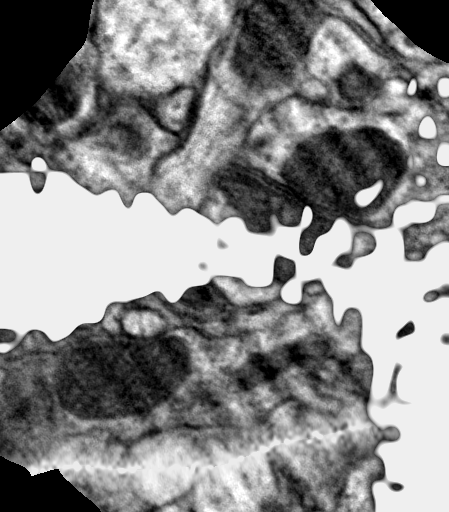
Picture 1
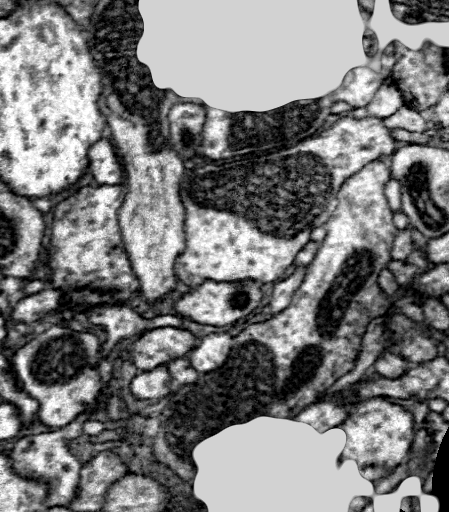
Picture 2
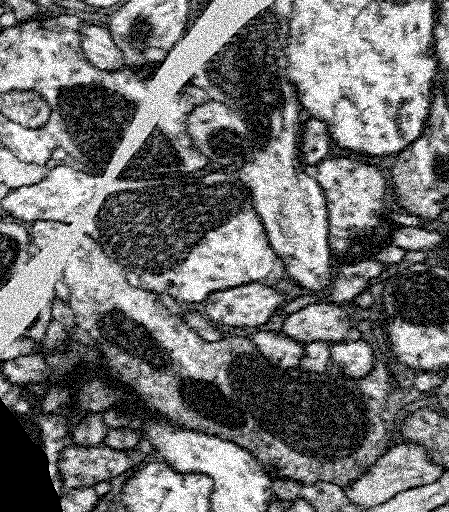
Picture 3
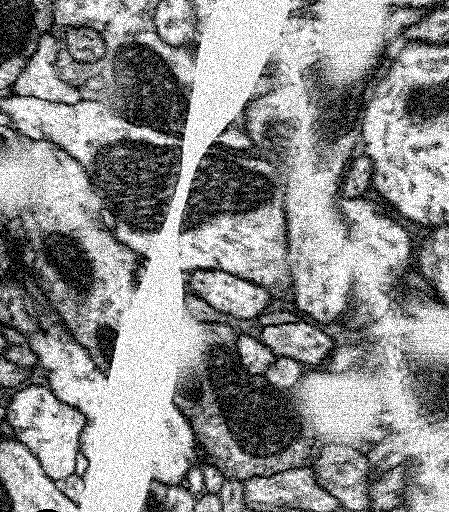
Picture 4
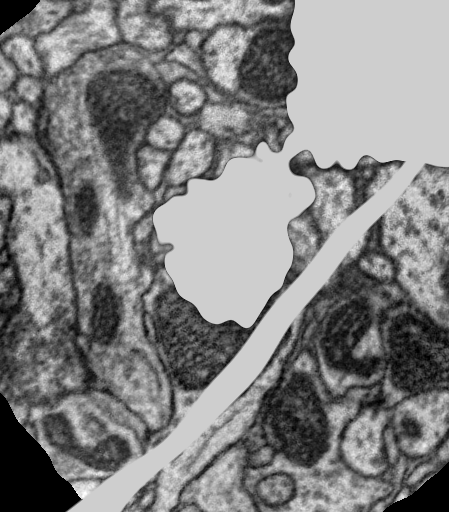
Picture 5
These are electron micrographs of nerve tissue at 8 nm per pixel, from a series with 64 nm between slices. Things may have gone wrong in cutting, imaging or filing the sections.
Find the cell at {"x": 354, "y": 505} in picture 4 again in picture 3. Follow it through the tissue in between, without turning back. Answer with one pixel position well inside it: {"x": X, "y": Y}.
{"x": 436, "y": 433}

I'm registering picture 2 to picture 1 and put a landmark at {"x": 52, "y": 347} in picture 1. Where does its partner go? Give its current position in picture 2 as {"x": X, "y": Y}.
{"x": 152, "y": 428}

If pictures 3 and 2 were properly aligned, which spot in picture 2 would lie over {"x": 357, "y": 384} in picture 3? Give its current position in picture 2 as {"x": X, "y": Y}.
{"x": 158, "y": 409}

